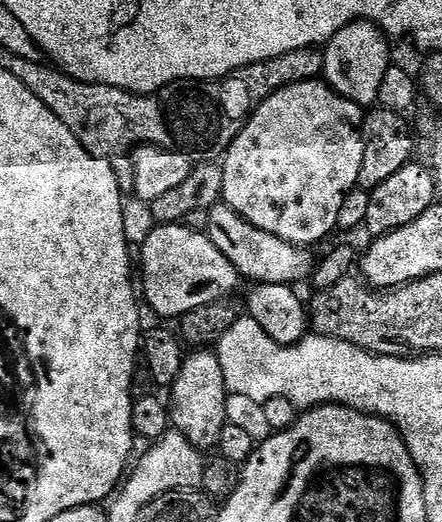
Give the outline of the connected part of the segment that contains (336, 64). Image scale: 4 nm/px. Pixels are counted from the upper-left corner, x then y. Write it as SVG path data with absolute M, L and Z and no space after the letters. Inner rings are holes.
M364 21L349 23L324 44L324 82L328 83L338 95L349 99L358 107L372 108L379 97L379 85L383 85L383 77L391 66L389 46L391 46L390 40L386 38L380 27Z

